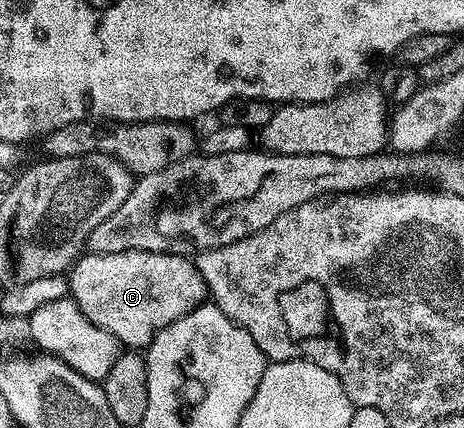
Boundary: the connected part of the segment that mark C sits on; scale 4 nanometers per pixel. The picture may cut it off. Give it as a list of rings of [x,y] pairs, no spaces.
[[[89,251],[81,255],[70,269],[70,296],[94,326],[114,334],[114,338],[118,338],[121,345],[129,349],[144,350],[166,326],[170,326],[178,318],[190,314],[205,303],[206,289],[202,274],[187,256],[157,252],[98,254]]]

